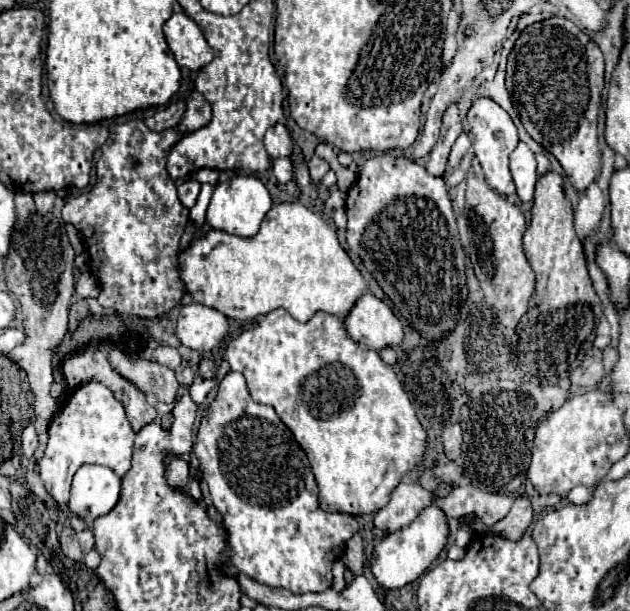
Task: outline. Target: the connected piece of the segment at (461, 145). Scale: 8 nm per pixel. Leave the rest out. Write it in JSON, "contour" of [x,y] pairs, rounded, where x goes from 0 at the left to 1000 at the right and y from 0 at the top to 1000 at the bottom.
{"contour":[[[733,216],[717,239],[705,288],[714,286],[727,273],[733,257],[749,237],[743,216]]]}

